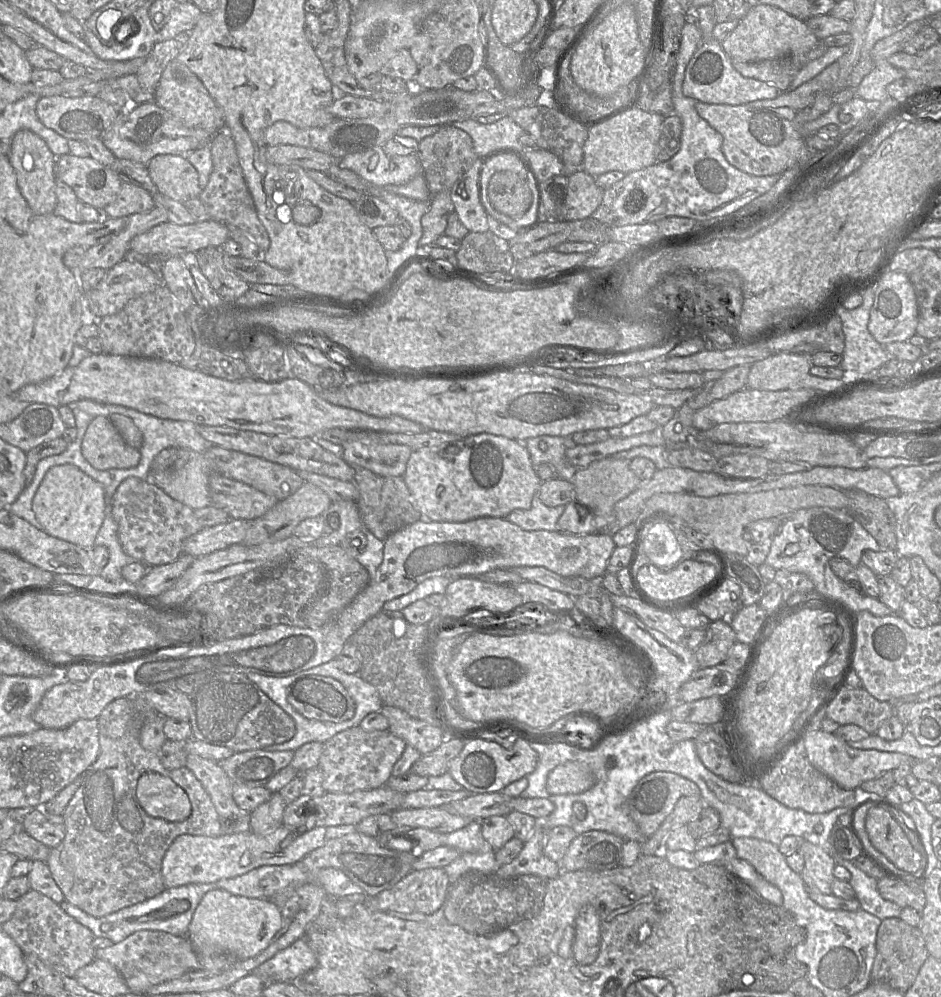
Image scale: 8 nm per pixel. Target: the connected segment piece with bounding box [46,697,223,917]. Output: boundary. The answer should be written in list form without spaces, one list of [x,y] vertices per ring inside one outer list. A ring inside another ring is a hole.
[[[121,697],[110,702],[100,713],[98,717],[99,724],[99,741],[100,741],[100,753],[96,761],[90,766],[90,768],[82,776],[82,783],[75,792],[74,796],[67,805],[65,811],[63,812],[63,818],[65,823],[65,837],[63,841],[55,848],[52,848],[48,859],[46,860],[51,874],[64,894],[65,900],[71,904],[79,907],[86,913],[94,917],[103,917],[113,912],[116,912],[122,908],[132,906],[139,902],[143,902],[152,897],[155,897],[165,889],[163,877],[162,877],[162,862],[166,851],[173,843],[173,841],[180,835],[191,834],[191,835],[203,835],[209,837],[217,837],[223,835],[223,826],[220,823],[216,808],[212,802],[212,799],[208,792],[205,790],[201,782],[197,779],[194,773],[188,769],[186,766],[169,770],[165,768],[160,760],[159,754],[145,750],[141,743],[139,737],[135,736],[131,732],[131,718],[134,713],[134,699],[132,697]],[[145,772],[157,772],[164,776],[171,778],[177,785],[179,785],[187,793],[192,811],[190,816],[180,822],[170,822],[164,819],[155,818],[150,816],[144,808],[141,806],[137,798],[137,783],[140,776]]]

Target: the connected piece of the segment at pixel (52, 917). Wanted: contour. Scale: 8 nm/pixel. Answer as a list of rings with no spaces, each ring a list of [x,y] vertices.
[[[33,889],[16,902],[16,909],[12,917],[3,924],[3,928],[20,947],[24,956],[35,955],[50,968],[71,978],[96,958],[93,947],[96,936],[86,926],[69,916],[60,904]]]

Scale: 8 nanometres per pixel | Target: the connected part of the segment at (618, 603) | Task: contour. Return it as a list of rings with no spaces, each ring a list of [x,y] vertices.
[[[610,594],[610,600],[614,607],[636,617],[648,627],[663,633],[673,642],[683,643],[686,628],[675,615],[655,609],[639,598]]]

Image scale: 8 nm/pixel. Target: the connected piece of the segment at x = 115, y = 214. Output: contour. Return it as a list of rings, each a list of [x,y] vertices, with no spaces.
[[[122,182],[115,199],[103,209],[103,216],[110,218],[127,217],[145,213],[154,207],[153,196],[144,188]]]

